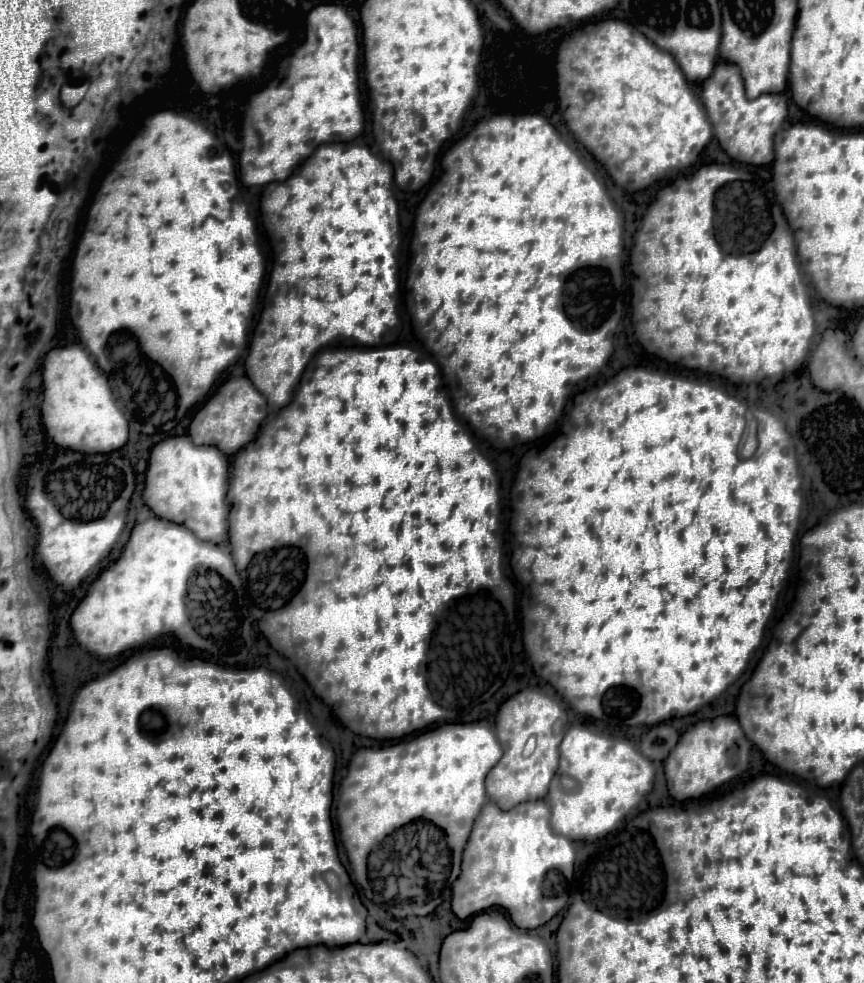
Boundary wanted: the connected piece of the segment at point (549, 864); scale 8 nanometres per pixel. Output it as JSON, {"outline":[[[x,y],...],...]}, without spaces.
{"outline":[[[544,799],[526,801],[510,811],[500,811],[494,803],[486,803],[480,811],[480,823],[474,823],[462,861],[462,873],[452,889],[452,911],[460,921],[500,907],[516,927],[536,929],[548,923],[568,903],[574,875],[574,849],[568,837],[556,835],[550,829],[550,805]]]}

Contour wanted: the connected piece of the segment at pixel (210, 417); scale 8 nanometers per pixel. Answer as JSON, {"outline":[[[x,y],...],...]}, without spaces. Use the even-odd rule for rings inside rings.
{"outline":[[[248,377],[228,379],[220,389],[212,395],[212,399],[194,415],[190,423],[190,439],[196,445],[214,445],[224,455],[236,455],[244,445],[256,439],[262,423],[268,419],[268,405],[266,399],[254,389]]]}

